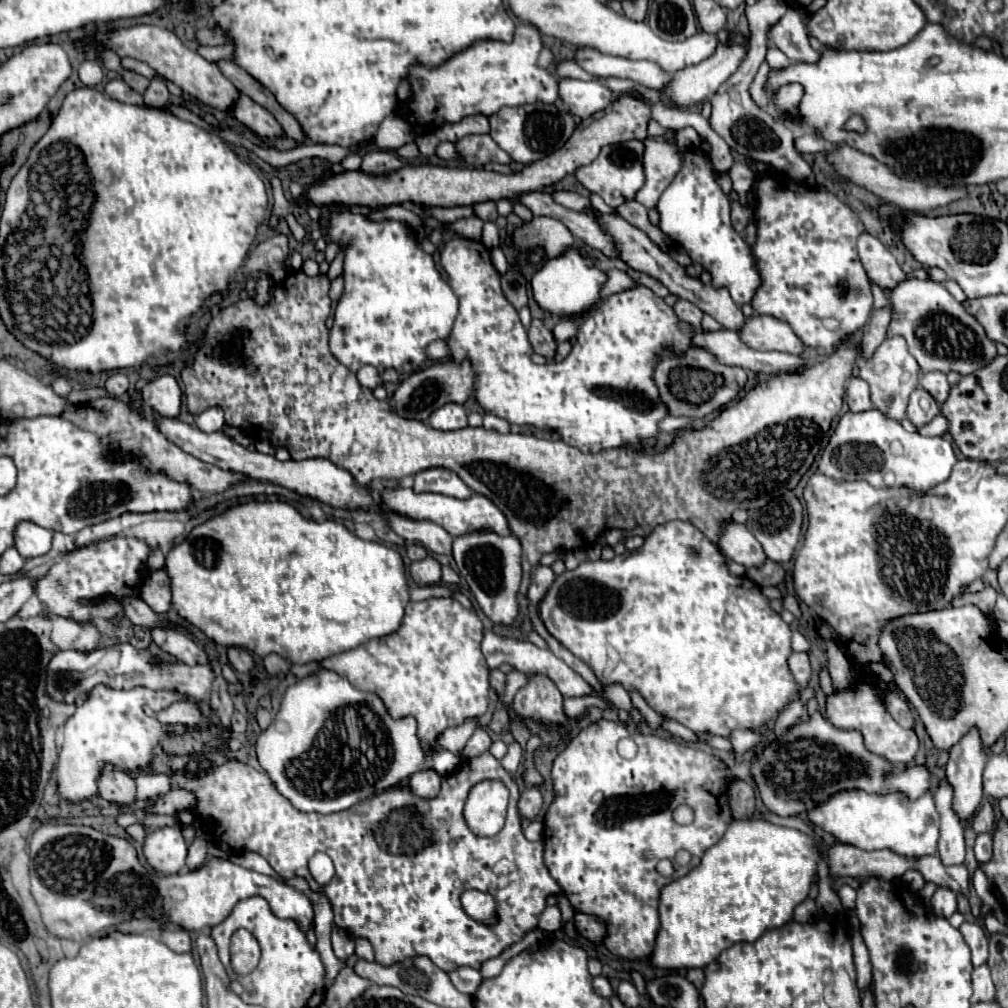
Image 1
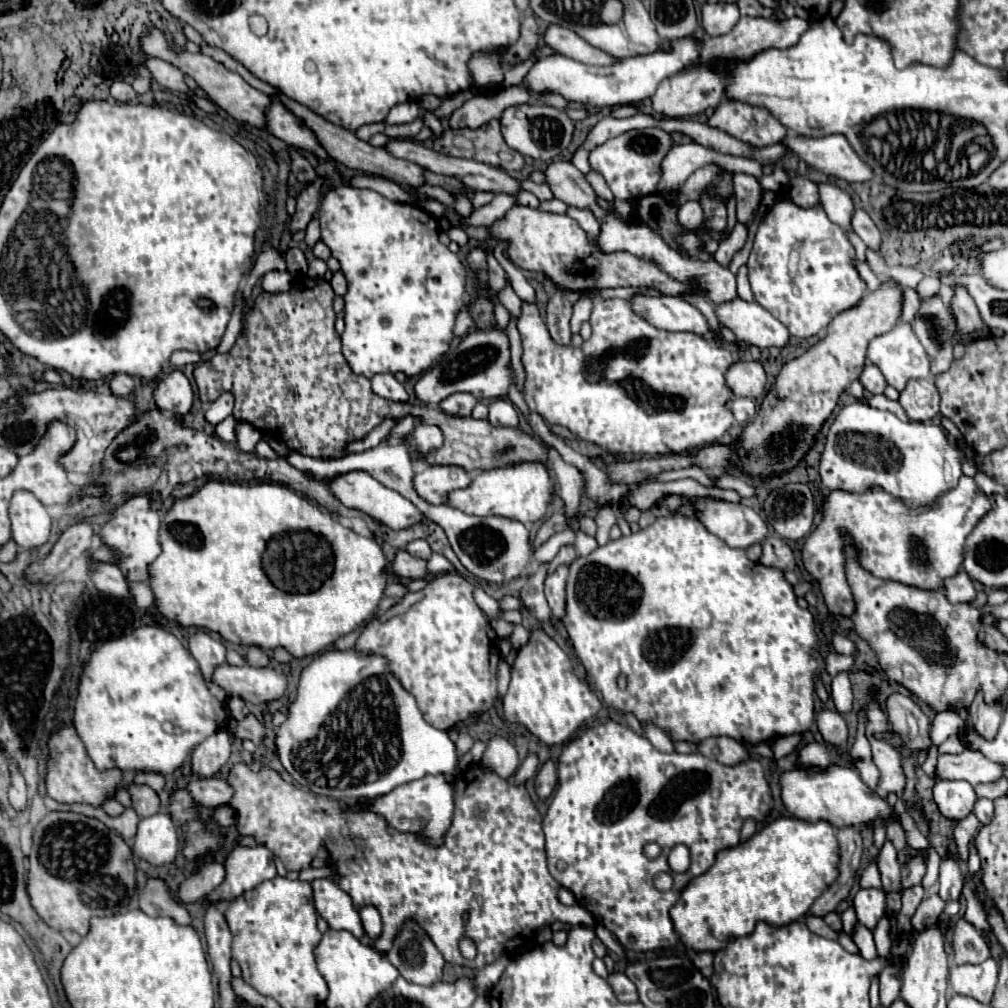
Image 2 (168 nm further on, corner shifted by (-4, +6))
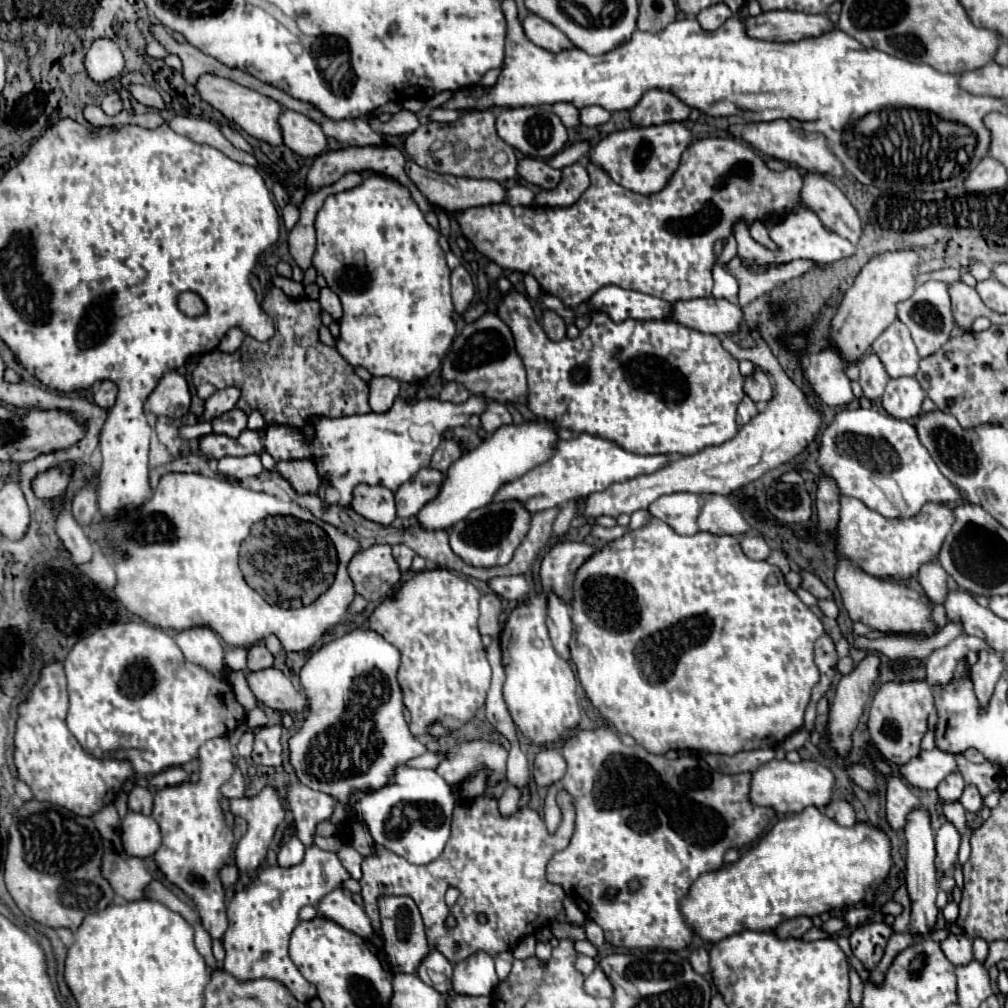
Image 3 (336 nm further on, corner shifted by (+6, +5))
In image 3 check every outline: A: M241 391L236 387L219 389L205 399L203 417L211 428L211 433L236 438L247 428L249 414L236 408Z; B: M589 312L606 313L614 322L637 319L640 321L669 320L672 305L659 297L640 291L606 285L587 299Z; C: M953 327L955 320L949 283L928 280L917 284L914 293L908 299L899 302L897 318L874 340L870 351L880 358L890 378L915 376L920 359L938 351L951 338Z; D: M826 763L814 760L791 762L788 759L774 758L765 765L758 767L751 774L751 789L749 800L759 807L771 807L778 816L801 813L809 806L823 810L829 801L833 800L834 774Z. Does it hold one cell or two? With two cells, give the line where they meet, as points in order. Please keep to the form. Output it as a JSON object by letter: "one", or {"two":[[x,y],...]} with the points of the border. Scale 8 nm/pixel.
{"A":{"two":[[235,408],[214,416],[207,422]]},"B":"one","C":{"two":[[896,318],[908,329],[920,358]]},"D":"one"}

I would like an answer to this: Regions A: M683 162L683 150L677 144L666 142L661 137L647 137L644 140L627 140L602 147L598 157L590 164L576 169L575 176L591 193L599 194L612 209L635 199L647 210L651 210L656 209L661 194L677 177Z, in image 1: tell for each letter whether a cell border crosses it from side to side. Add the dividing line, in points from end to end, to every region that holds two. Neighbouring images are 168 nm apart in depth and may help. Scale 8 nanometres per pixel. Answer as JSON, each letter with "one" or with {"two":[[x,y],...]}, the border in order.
{"A":{"two":[[644,140],[643,165],[645,181],[635,194],[635,198]]}}

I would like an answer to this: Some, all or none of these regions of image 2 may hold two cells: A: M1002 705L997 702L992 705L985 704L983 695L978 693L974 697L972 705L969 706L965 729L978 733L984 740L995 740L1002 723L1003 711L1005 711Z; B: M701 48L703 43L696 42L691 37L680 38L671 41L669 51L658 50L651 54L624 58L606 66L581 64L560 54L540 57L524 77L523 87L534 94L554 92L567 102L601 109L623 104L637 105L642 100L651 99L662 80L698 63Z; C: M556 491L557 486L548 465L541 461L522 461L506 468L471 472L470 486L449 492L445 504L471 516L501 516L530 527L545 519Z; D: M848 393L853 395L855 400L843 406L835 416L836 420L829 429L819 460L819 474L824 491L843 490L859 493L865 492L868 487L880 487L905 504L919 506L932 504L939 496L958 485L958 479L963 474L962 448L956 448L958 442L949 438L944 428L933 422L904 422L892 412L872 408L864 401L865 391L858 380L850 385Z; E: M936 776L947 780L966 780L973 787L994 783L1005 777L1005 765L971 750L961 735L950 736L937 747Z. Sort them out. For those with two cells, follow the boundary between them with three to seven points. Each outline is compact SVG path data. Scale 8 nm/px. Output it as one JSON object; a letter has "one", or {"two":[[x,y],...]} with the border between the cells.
{"A":"one","B":"one","C":"one","D":"one","E":{"two":[[966,746],[959,753],[942,753],[939,755]]}}

